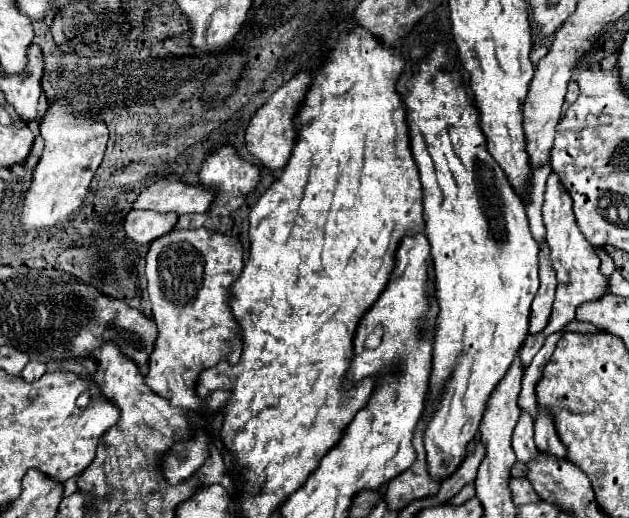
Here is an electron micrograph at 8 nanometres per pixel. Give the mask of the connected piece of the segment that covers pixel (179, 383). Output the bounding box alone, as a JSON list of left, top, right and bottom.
[145,228,243,410]

